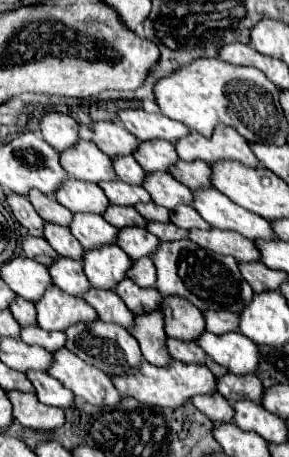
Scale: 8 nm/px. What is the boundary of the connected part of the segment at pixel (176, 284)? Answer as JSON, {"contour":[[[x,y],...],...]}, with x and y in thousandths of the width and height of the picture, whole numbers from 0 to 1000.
{"contour":[[[654,521],[599,525],[599,530],[550,530],[543,547],[522,560],[536,591],[543,591],[543,621],[536,630],[557,643],[619,643],[675,665],[689,678],[792,678],[820,683],[869,661],[869,626],[827,600],[820,569],[799,560],[765,560],[723,551]]]}

